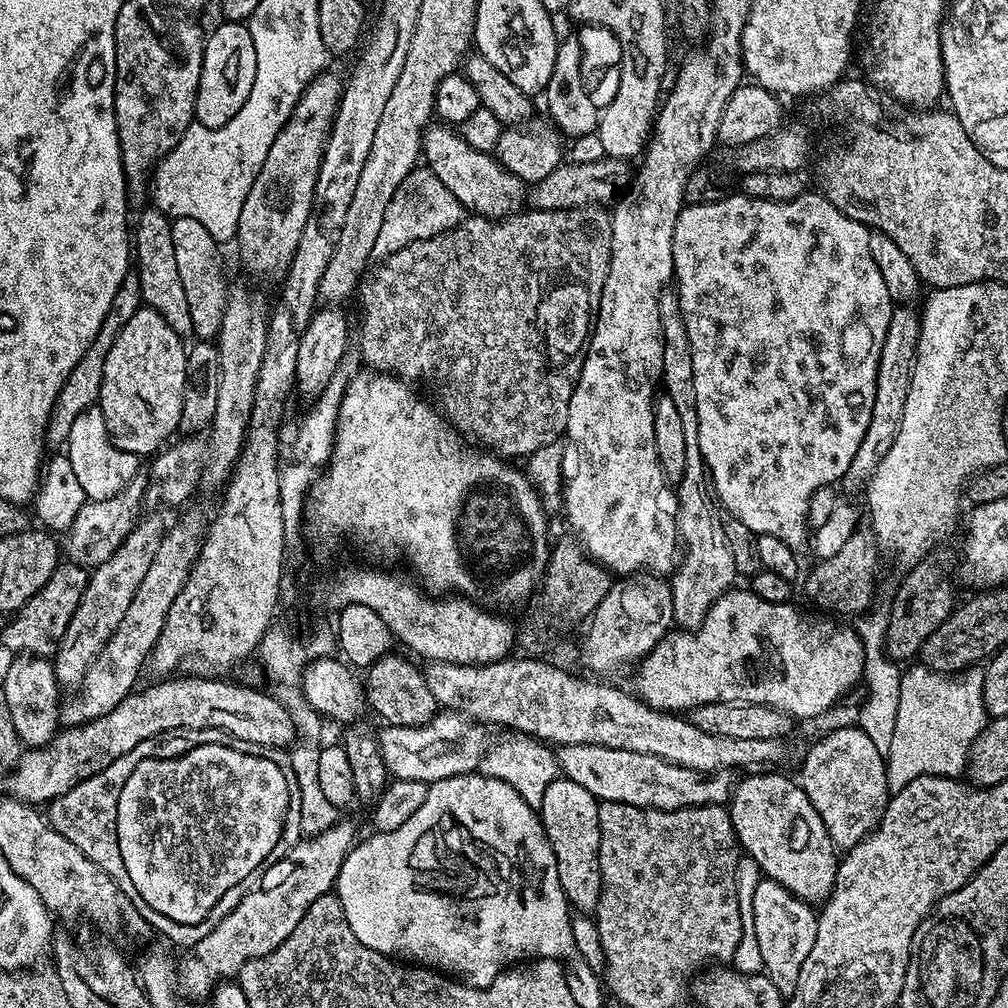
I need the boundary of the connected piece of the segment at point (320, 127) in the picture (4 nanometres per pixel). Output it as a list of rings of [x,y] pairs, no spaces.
[[[332,71],[321,72],[306,86],[290,118],[282,126],[278,138],[274,138],[270,154],[266,154],[266,162],[262,162],[262,170],[258,170],[254,186],[250,186],[250,194],[246,194],[246,202],[242,202],[242,214],[238,214],[235,243],[240,244],[241,262],[256,276],[283,277],[288,271],[288,265],[292,263],[294,250],[298,250],[298,238],[302,238],[306,230],[306,222],[312,209],[312,195],[316,192],[318,170],[324,157],[324,144],[328,141],[328,133],[332,131],[336,108],[340,105],[340,96],[344,92],[342,76]]]

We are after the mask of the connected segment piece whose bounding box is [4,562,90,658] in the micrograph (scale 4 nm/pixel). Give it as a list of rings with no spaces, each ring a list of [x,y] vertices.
[[[61,562],[57,564],[50,582],[34,594],[11,617],[12,620],[4,628],[4,644],[13,648],[16,654],[31,654],[34,656],[51,657],[60,645],[62,634],[66,634],[66,626],[70,626],[70,618],[74,618],[74,610],[78,610],[78,602],[82,602],[82,594],[88,585],[89,569],[81,564]]]

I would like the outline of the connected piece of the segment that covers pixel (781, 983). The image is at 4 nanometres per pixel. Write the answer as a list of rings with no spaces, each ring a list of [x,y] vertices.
[[[761,878],[754,886],[754,934],[758,938],[758,950],[764,963],[763,975],[778,986],[784,997],[794,994],[798,986],[798,974],[802,974],[802,962],[810,955],[814,938],[818,934],[817,909],[799,900],[786,886],[767,878]]]

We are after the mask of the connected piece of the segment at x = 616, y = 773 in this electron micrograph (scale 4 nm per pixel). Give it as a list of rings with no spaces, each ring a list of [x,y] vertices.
[[[561,744],[555,749],[555,754],[563,779],[578,782],[578,786],[586,786],[586,790],[590,790],[590,794],[594,794],[600,802],[618,802],[669,812],[679,808],[700,808],[704,804],[724,804],[731,797],[734,787],[731,771],[699,772],[625,748]]]

